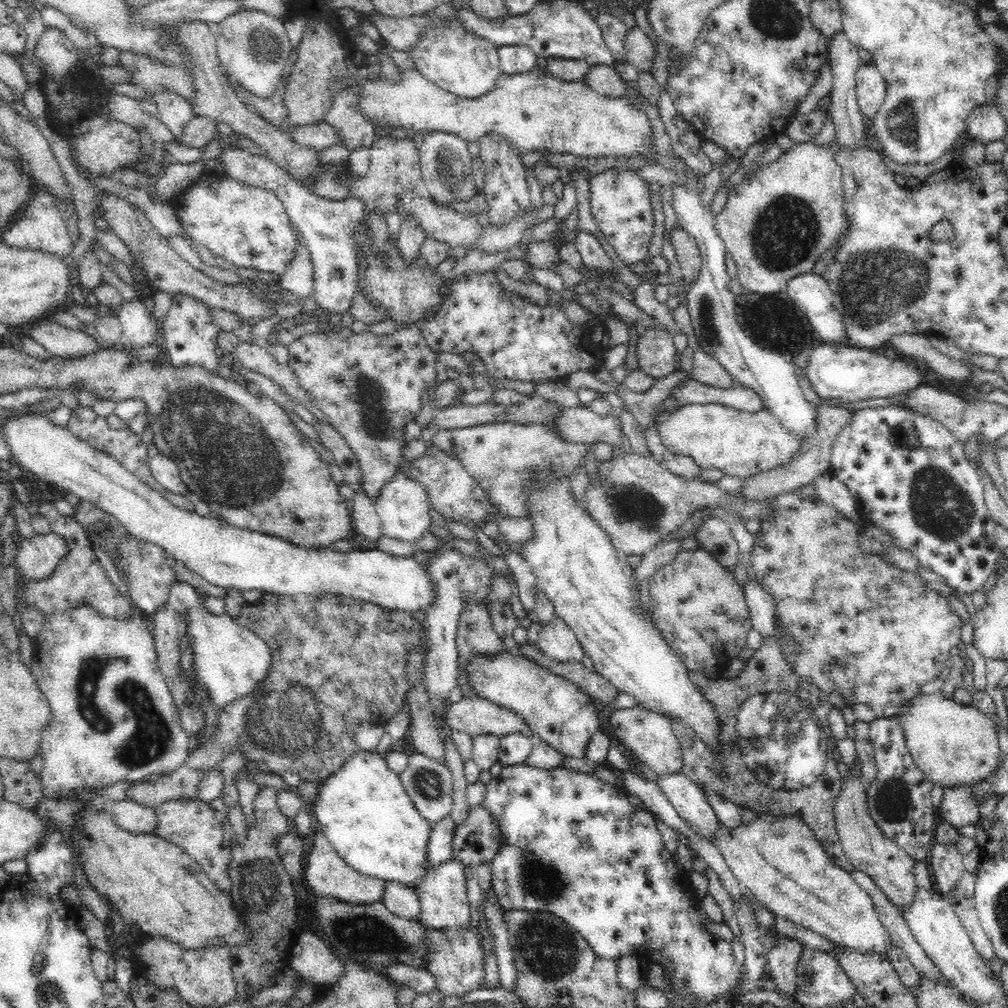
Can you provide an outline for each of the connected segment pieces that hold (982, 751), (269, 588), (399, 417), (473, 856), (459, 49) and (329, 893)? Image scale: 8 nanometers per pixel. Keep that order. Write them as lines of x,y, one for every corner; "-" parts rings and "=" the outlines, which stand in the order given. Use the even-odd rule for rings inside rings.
941,691
933,694
918,694
908,704
901,707
903,712
894,714
902,720
906,727
904,737
907,738
907,747
911,751
912,760
916,766
928,775
934,784
940,784
945,789
959,788
964,785
976,785
1000,766
1000,747
998,733
991,719
986,717
973,704
958,704
952,698
946,698
=
22,414
22,416
16,416
12,420
6,420
4,426
2,426
2,435
4,439
8,441
8,445
12,447
12,457
16,459
19,466
23,466
32,472
37,477
37,480
43,480
45,482
53,482
58,486
62,486
66,492
75,494
78,498
84,501
91,502
96,506
102,508
108,515
112,515
117,520
120,520
122,526
124,526
128,532
130,532
136,539
152,543
152,545
158,546
165,551
175,561
180,561
185,563
186,568
189,568
192,573
198,574
203,580
214,584
214,586
220,586
226,589
235,589
238,591
251,591
257,590
261,592
274,593
277,595
293,595
293,594
305,594
305,595
317,595
321,596
324,594
332,593
335,595
344,595
346,597
355,598
358,601
371,602
380,606
380,608
389,611
406,611
410,613
418,612
418,610
427,611
431,608
432,602
435,601
435,593
438,592
438,588
435,587
435,580
431,579
431,572
427,570
427,567
412,560
412,557
394,557
390,556
382,550
372,548
369,550
353,550
348,547
343,548
333,548
329,549
304,549
304,547
298,547
292,545
292,543
284,541
282,538
267,536
267,534
256,533
250,529
240,529
228,524
228,522
220,520
216,516
211,516
209,518
203,518
199,516
194,511
181,510
177,506
170,504
169,500
166,500
159,492
156,492
153,488
150,488
147,484
138,480
128,469
125,469
120,462
118,462
113,456
110,456
107,452
100,451
98,449
92,448
88,443
78,440
67,428
62,428
55,423
52,423
46,416
38,414
=
406,325
392,334
382,335
374,335
366,330
362,334
356,334
350,327
341,328
335,333
317,331
300,336
290,343
287,349
287,365
297,376
301,388
314,398
312,404
326,414
328,422
344,437
357,456
362,471
363,489
373,504
383,486
399,471
398,460
402,456
402,446
405,446
404,426
412,422
412,418
416,418
418,412
422,414
424,406
432,406
434,412
450,406
462,390
449,377
431,390
430,386
436,381
440,363
437,361
437,352
427,345
423,330
416,325
-
426,389
438,398
432,398
430,402
422,400
422,392
=
476,805
469,809
469,815
460,825
456,825
454,840
452,840
452,851
454,859
465,865
490,864
496,853
503,848
503,831
500,830
498,819
484,805
=
448,19
446,24
447,27
424,36
410,52
416,71
456,97
476,99
484,96
496,85
501,74
498,47
476,34
464,31
456,21
=
324,830
315,832
312,850
305,858
304,880
308,888
319,897
335,898
337,901
356,904
380,903
384,900
384,881
380,878
364,876
356,872
332,847
332,843
326,838

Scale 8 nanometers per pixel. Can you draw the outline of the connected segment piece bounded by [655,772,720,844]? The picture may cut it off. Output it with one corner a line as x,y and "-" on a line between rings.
682,772
668,777
657,775
655,782
672,803
677,815
701,837
701,840
709,841
709,844
718,840
720,821
701,787

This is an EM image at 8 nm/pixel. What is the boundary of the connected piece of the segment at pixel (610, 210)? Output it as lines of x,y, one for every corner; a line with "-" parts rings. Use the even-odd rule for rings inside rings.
624,167
606,170
590,178
590,210
602,236
627,265
649,257
648,248
654,232
654,210
650,205
650,189
635,170

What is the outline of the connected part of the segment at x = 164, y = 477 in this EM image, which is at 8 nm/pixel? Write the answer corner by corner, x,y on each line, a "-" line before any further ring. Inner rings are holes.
154,442
147,446
147,453
149,454
151,473
162,488
182,496
191,495
188,487
184,485
180,478
180,466
175,460
162,454

